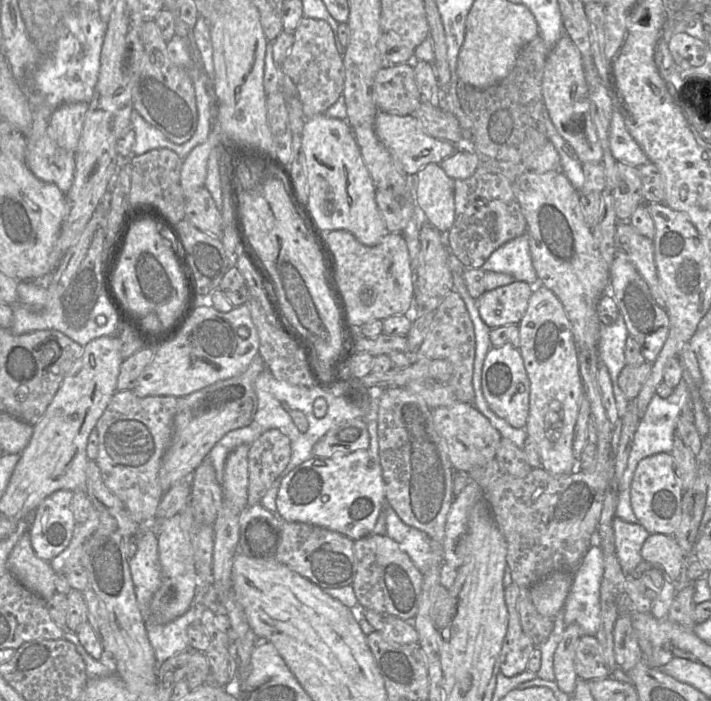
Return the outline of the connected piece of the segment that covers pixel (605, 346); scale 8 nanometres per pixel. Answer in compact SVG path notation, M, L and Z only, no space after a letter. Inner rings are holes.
M620 316L613 324L600 327L598 343L600 365L607 368L609 378L613 380L617 380L620 371L627 365L624 349L628 337L625 322Z

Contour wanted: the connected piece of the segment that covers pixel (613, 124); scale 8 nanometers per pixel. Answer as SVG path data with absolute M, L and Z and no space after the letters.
M614 110L609 124L609 149L617 162L640 167L649 159L626 128L622 113Z

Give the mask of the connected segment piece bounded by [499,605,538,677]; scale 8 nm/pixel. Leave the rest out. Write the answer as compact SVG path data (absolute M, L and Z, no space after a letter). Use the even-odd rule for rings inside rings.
M518 607L509 611L508 631L504 638L499 662L499 673L506 677L513 677L526 671L531 654L538 649L528 637L519 620Z

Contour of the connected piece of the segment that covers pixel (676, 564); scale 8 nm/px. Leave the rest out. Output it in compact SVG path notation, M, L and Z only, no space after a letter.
M653 533L647 537L641 547L641 557L643 561L661 566L668 577L673 581L679 578L684 564L688 564L690 562L685 561L685 552L677 543L675 538L672 535L665 535L661 533Z

